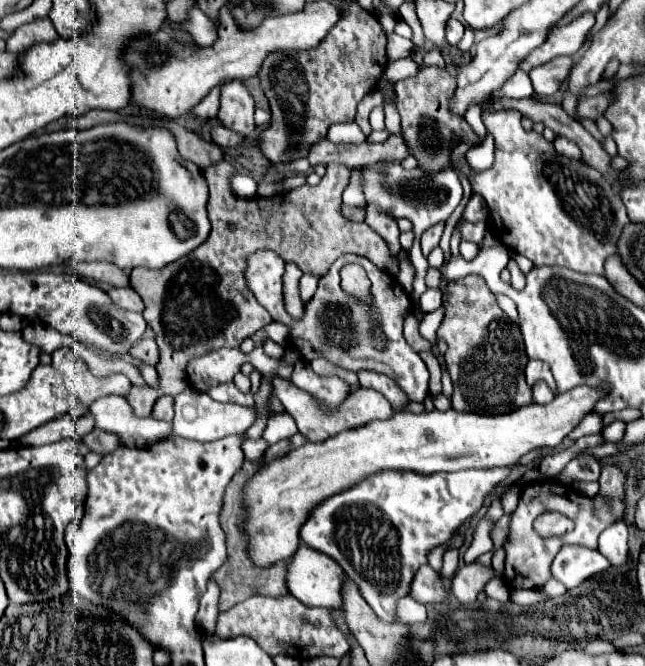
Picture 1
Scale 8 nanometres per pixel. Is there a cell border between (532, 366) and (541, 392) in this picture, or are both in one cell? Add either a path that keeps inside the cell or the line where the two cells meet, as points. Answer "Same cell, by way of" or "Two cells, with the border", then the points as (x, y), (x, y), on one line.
Two cells, with the border (532, 386), (536, 385), (539, 381), (544, 381), (552, 390), (555, 391)

